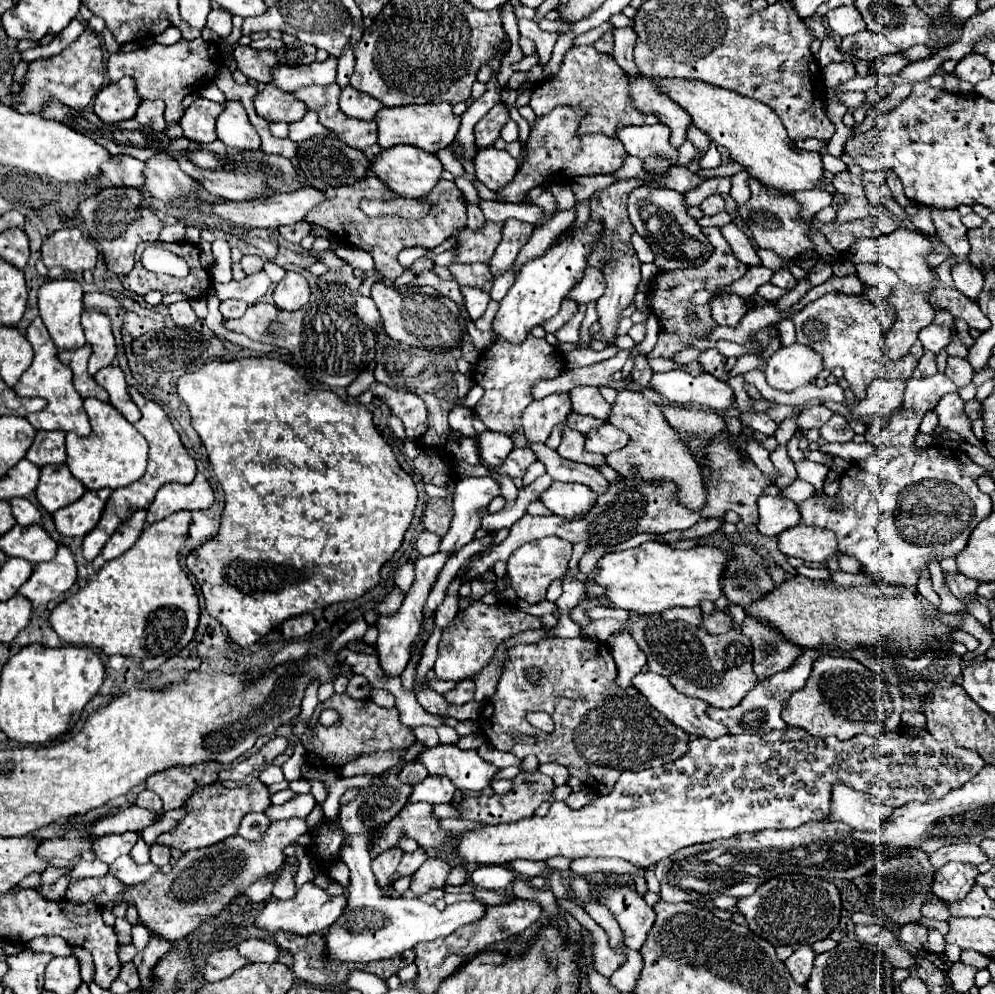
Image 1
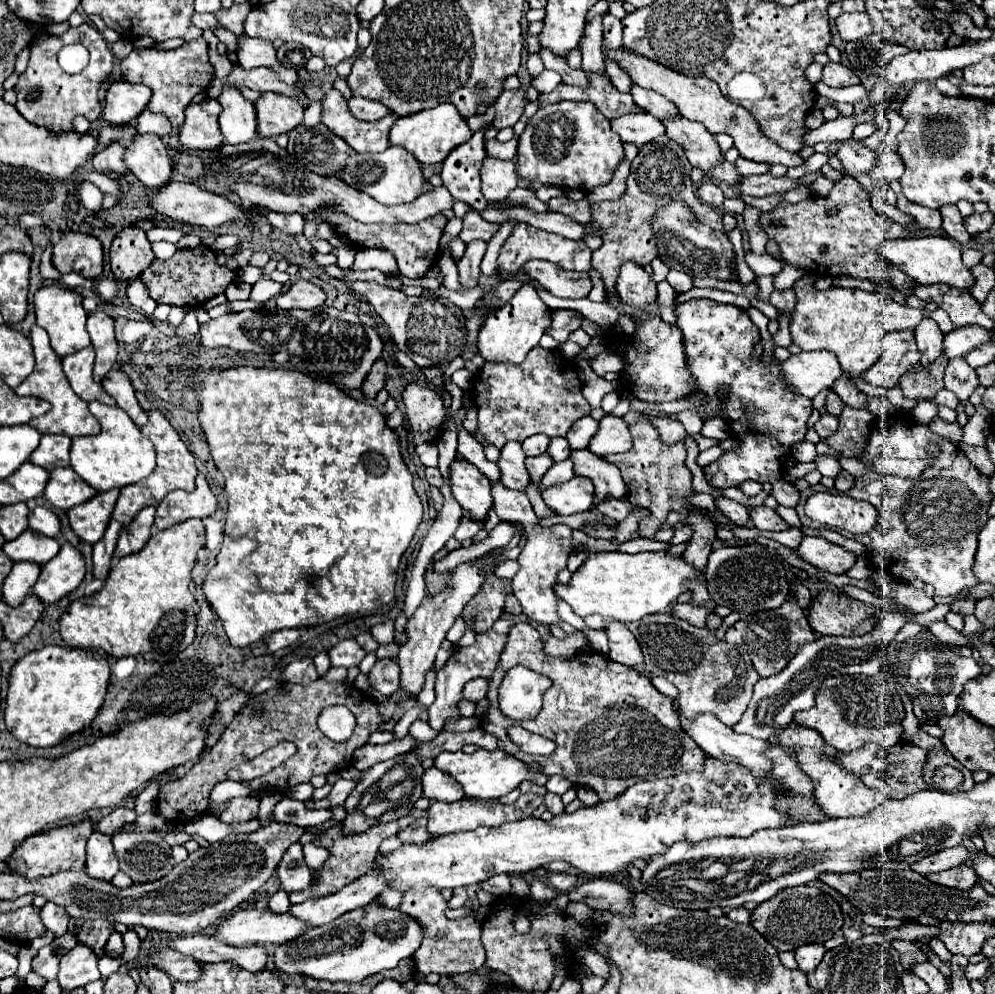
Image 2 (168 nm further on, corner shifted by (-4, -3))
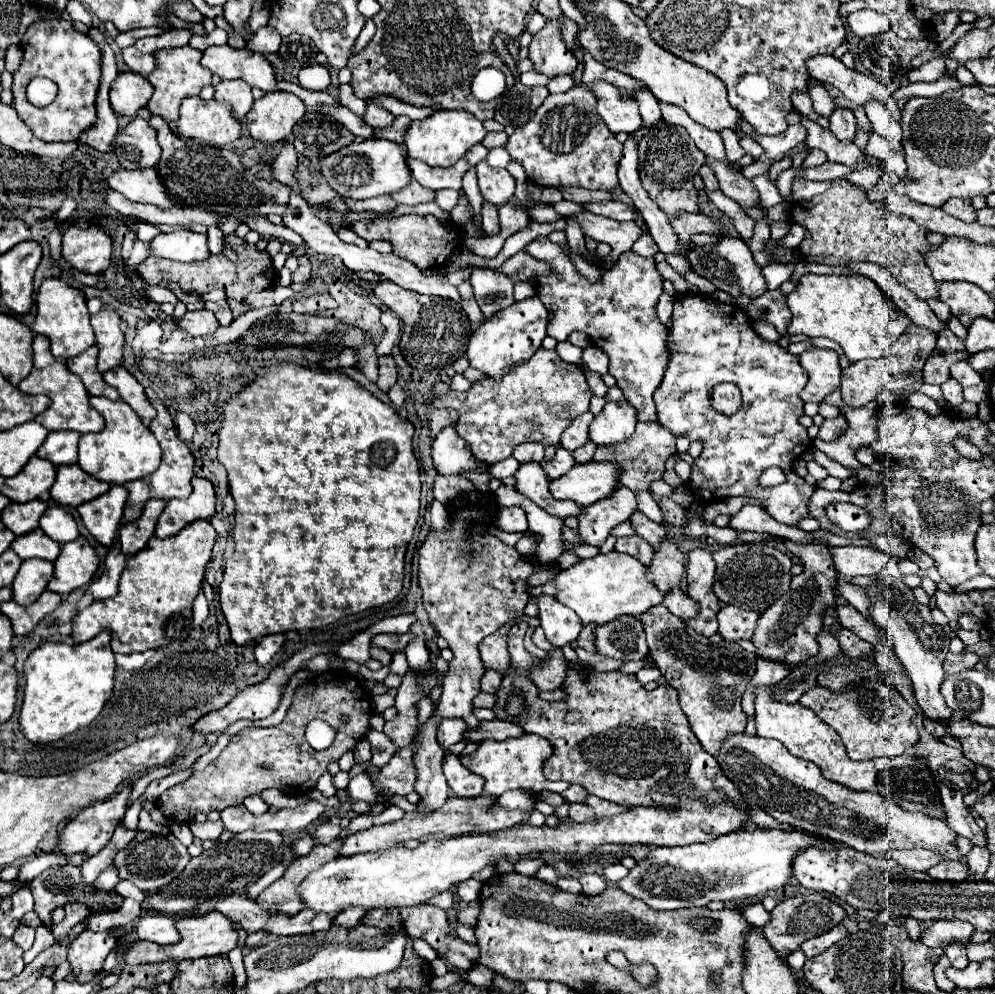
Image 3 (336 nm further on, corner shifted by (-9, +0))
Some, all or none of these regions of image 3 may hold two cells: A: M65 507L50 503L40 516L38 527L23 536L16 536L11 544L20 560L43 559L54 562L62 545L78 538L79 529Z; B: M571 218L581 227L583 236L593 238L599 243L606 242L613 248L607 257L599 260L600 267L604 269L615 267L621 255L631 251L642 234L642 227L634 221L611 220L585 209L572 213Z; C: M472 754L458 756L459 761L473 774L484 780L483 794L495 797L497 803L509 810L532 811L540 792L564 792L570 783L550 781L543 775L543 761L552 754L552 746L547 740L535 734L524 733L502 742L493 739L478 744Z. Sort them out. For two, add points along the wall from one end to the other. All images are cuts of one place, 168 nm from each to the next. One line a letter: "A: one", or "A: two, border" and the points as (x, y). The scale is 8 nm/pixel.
A: two, border (37, 527), (49, 536), (61, 545)
B: one
C: two, border (536, 796), (524, 789), (514, 788), (503, 792), (496, 798)

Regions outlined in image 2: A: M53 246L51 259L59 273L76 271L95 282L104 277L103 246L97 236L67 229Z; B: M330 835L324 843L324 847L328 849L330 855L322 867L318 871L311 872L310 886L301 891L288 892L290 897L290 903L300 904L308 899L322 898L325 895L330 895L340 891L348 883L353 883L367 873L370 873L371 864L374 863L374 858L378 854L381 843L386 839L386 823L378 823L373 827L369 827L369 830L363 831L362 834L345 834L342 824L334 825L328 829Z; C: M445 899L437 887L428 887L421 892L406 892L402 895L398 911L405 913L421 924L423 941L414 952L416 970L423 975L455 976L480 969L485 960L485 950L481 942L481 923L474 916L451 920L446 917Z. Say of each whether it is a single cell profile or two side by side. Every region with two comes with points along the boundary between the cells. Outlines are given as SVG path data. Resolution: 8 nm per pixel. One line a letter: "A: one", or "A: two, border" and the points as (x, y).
A: one
B: one
C: one

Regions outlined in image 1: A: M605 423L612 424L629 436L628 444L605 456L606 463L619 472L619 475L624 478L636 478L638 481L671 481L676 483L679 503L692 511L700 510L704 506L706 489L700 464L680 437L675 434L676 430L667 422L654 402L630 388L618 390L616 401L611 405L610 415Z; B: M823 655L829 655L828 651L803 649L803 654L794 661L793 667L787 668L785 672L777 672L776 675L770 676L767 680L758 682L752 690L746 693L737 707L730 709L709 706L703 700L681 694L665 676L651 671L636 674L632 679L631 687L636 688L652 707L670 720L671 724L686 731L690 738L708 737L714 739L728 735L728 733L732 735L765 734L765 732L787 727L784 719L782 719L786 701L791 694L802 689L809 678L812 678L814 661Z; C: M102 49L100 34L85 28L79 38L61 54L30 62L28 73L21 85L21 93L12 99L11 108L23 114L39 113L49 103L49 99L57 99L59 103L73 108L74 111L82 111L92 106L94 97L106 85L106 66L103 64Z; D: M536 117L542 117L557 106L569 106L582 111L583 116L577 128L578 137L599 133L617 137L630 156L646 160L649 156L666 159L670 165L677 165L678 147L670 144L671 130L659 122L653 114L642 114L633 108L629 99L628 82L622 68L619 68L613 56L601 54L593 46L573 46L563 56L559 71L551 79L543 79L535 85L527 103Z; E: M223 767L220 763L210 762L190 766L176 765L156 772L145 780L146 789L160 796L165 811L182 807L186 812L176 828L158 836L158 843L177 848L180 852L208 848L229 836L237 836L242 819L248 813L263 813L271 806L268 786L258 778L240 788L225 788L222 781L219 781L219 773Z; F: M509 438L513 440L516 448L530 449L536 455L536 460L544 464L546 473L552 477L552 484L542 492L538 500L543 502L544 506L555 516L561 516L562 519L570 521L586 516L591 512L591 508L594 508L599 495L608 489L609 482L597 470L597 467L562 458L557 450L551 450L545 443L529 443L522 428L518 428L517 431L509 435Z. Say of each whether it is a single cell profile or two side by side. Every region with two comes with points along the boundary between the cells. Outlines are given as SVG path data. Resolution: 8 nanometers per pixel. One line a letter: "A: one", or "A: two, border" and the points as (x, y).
A: one
B: two, border (708, 704), (706, 713), (718, 721), (728, 732)
C: one
D: two, border (659, 122), (652, 124), (624, 124), (616, 131), (616, 136)
E: two, border (218, 781), (215, 780), (205, 786), (198, 787), (180, 806)
F: two, border (553, 481), (577, 481), (587, 485), (598, 495)

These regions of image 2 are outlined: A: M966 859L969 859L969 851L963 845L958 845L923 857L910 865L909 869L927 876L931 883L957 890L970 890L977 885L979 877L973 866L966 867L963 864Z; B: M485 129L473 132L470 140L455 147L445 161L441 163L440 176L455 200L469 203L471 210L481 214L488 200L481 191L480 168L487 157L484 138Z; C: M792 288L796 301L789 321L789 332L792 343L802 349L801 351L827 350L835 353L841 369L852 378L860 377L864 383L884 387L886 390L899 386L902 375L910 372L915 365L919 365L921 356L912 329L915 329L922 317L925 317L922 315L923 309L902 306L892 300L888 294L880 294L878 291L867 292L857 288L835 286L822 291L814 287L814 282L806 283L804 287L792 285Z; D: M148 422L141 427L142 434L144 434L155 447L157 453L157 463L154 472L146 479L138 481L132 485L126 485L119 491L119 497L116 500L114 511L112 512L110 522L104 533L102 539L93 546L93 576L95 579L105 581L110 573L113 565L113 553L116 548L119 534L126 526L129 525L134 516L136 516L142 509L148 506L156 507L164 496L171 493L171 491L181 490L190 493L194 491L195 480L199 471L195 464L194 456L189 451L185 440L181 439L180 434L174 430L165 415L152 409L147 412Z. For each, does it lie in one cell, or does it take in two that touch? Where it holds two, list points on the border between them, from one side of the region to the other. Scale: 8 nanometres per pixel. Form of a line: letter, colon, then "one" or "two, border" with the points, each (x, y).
A: two, border (962, 864), (944, 870), (926, 875)
B: one
C: two, border (911, 330), (890, 331), (882, 339), (878, 358), (858, 376)
D: one

